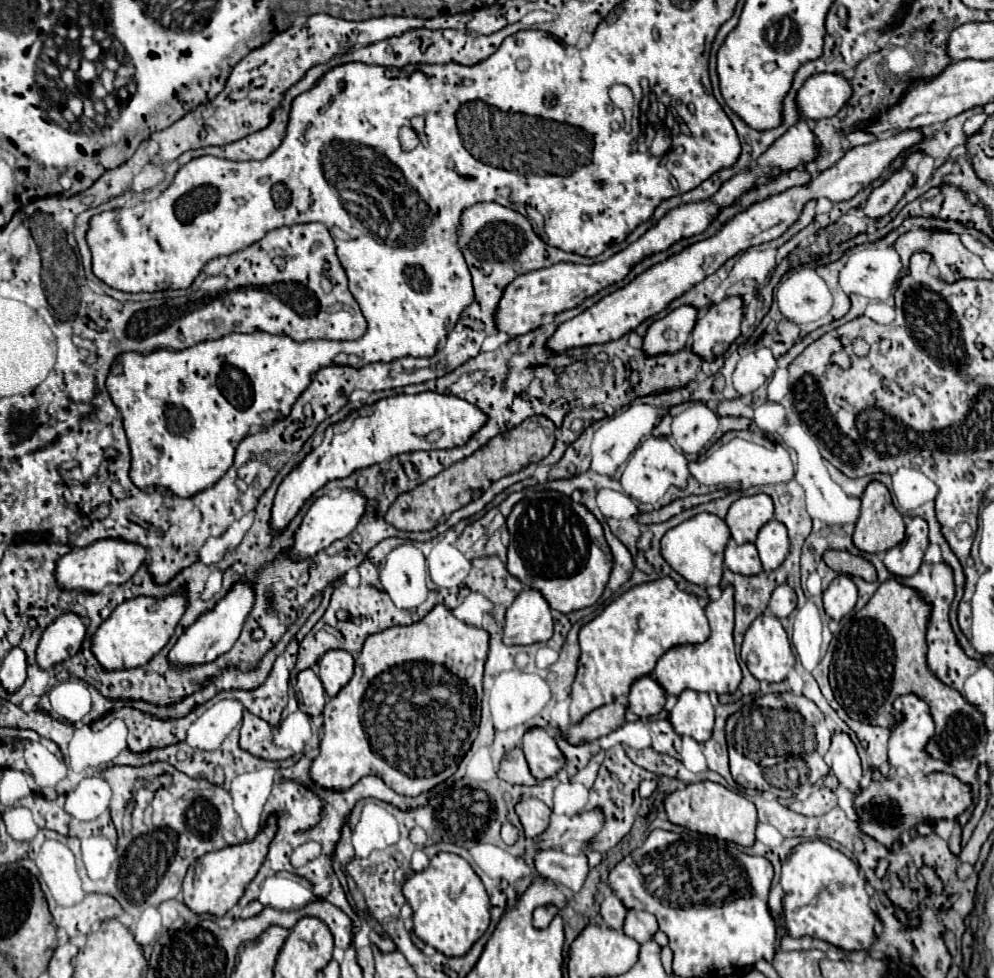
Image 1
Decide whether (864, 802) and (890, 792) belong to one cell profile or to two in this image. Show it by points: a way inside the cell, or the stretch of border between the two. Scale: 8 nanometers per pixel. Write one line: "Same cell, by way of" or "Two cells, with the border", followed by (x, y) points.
Same cell, by way of (867, 795)

